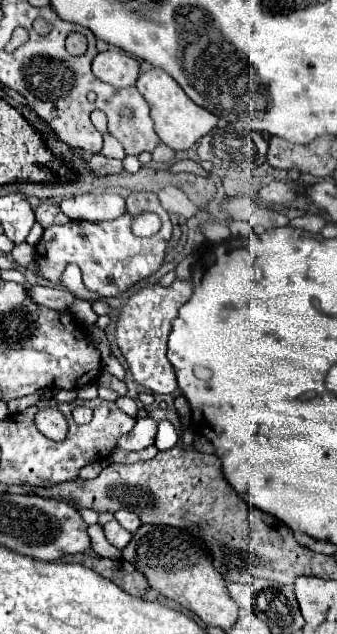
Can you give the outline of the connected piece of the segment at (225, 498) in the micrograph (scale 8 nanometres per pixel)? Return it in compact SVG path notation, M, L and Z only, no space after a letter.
M175 445L165 453L157 453L149 461L131 465L111 463L95 479L75 479L55 487L33 487L31 493L61 499L71 503L71 507L93 509L97 513L131 509L139 515L141 523L187 529L207 543L215 569L223 573L227 583L243 581L243 567L249 567L255 577L285 573L285 531L281 531L281 521L247 505L243 497L235 493L223 477L217 455Z

